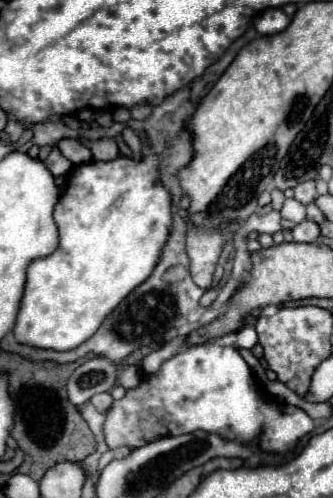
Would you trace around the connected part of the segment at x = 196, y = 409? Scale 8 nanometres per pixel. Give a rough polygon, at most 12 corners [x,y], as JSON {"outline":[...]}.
{"outline":[[187,347],[113,401],[109,449],[167,435],[261,435],[315,429],[257,387],[235,347]]}

